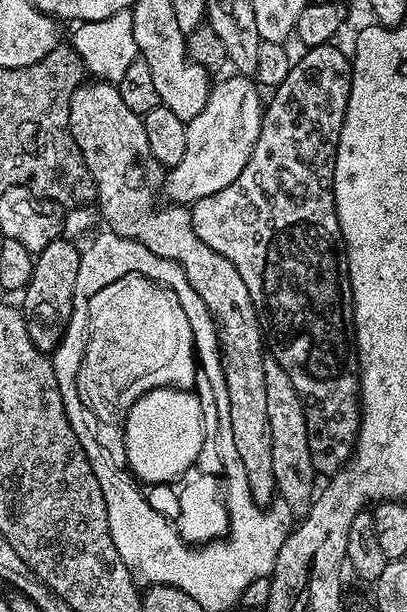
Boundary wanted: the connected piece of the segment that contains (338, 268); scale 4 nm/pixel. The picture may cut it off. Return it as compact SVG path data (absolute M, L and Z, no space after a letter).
M323 43L320 47L309 47L304 56L293 62L290 73L286 73L286 81L271 92L272 100L267 100L263 108L264 120L258 133L258 141L254 145L254 153L250 153L250 161L246 161L246 169L238 173L238 177L226 189L218 189L210 197L202 197L191 204L192 224L198 237L208 240L210 249L222 253L238 269L238 277L246 281L246 289L250 289L252 304L267 328L266 339L270 344L270 355L286 369L286 377L294 381L294 389L298 389L298 397L304 406L306 417L306 437L310 440L310 461L314 461L317 476L331 477L342 470L344 464L352 458L356 446L356 438L360 432L360 360L356 358L356 330L352 316L352 286L348 280L348 261L344 257L344 240L340 237L340 226L336 216L336 198L334 197L334 169L336 168L336 150L342 133L342 121L346 117L346 105L350 101L350 85L352 84L352 64L343 56L340 47L332 43Z

